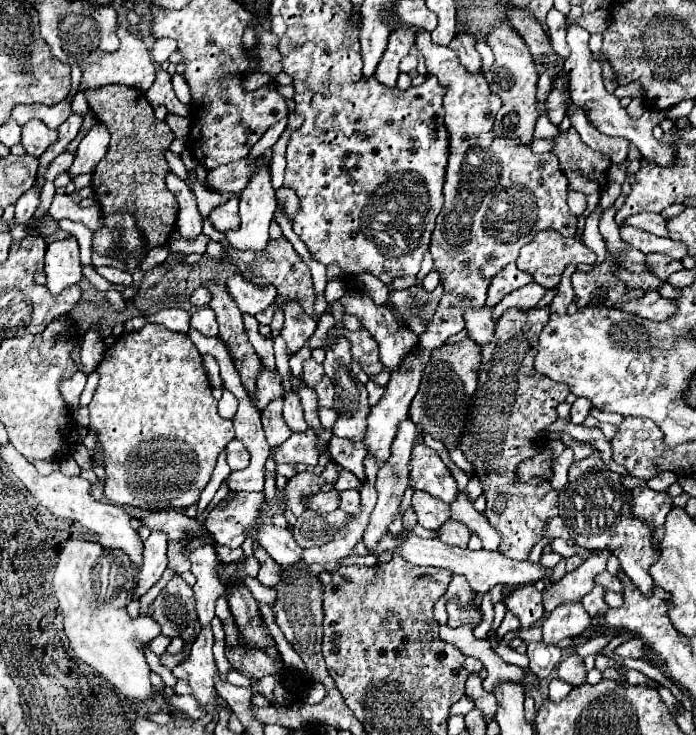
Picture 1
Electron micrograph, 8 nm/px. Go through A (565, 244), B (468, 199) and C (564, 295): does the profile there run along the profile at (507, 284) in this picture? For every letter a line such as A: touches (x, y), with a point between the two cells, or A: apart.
A: touches (524, 271)
B: touches (493, 277)
C: apart

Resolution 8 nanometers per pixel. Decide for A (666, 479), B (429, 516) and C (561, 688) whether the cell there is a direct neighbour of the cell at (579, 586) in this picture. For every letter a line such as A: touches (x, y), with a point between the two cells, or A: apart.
A: apart
B: apart
C: apart

